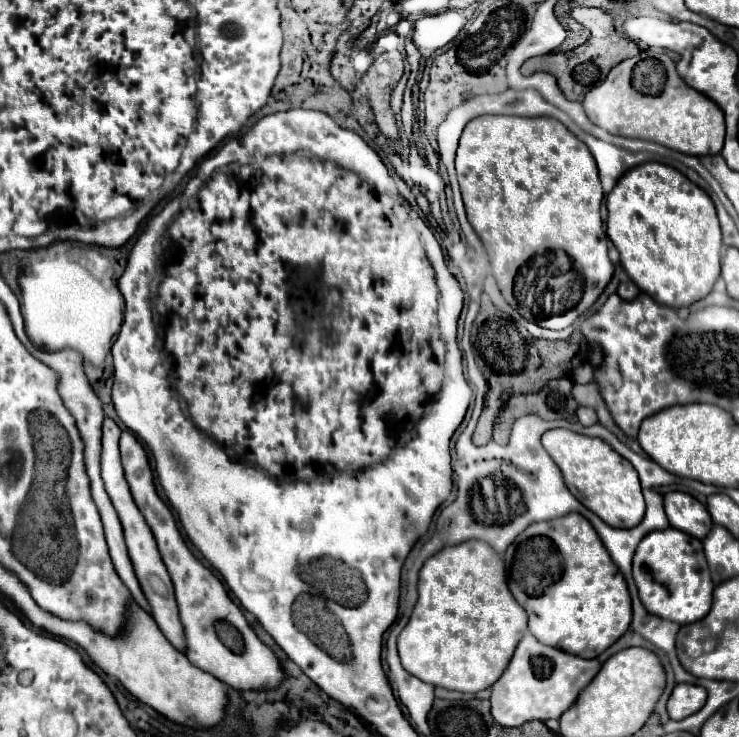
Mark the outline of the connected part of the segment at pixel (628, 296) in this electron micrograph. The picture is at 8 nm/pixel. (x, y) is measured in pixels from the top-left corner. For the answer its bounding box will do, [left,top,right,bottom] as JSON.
[617,282,639,300]

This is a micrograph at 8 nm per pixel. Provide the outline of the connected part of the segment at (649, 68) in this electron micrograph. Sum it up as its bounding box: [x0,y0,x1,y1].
[583,52,723,156]

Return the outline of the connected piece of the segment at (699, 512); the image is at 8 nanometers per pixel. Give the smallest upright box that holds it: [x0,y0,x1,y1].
[665,492,713,540]

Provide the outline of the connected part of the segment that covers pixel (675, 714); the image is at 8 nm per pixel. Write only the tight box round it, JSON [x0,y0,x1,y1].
[667,684,707,720]

